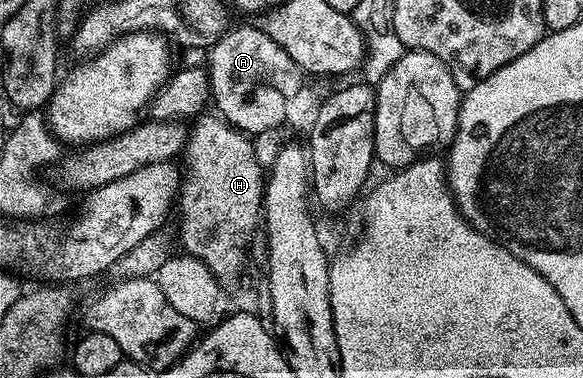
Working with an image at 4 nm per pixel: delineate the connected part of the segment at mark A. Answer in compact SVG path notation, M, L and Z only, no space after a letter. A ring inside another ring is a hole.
M258 26L233 27L209 49L207 69L211 99L231 126L255 136L280 125L304 79L290 54Z

